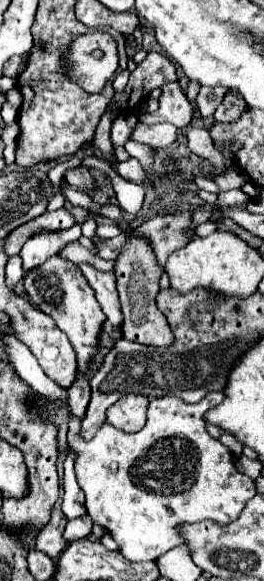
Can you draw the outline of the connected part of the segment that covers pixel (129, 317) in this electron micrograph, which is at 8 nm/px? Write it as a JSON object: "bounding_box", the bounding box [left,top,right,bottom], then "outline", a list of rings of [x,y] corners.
{"bounding_box":[116,238,174,346],"outline":[[[128,238],[128,244],[124,246],[122,254],[116,260],[116,286],[122,302],[122,314],[124,314],[124,324],[122,324],[122,338],[134,340],[140,344],[152,344],[152,346],[170,346],[174,336],[172,330],[166,322],[166,316],[156,308],[156,294],[160,290],[158,280],[162,274],[162,268],[158,266],[152,248],[146,240],[140,238]]]}

